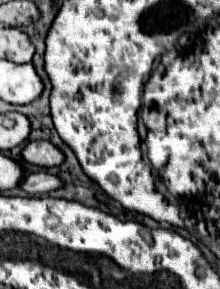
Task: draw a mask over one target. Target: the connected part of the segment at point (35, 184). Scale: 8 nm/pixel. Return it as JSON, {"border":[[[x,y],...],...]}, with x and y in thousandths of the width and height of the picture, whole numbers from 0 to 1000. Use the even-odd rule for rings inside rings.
{"border":[[[159,595],[159,602],[114,602],[105,623],[86,630],[86,651],[141,678],[214,671],[232,657],[259,657],[277,644],[277,623],[259,609],[232,609],[214,595]]]}

